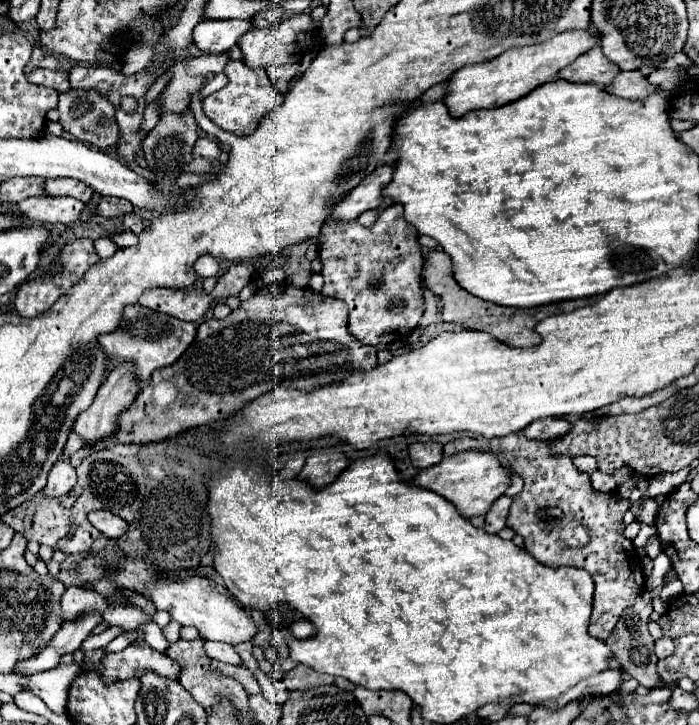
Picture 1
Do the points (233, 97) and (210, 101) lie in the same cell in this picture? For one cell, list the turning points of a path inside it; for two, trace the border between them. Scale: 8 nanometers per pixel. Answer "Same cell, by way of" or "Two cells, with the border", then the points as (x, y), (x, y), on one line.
Same cell, by way of (218, 107)

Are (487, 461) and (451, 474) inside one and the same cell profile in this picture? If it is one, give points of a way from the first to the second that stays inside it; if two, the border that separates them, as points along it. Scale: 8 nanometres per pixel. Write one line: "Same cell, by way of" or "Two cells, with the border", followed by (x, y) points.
Same cell, by way of (469, 469)

